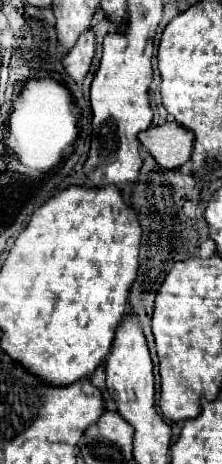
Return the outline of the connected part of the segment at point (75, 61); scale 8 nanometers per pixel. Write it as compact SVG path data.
M89 29L87 33L83 33L79 37L79 41L75 43L75 47L63 57L63 65L67 69L67 73L77 81L81 83L83 77L87 75L89 67L91 67L91 59L95 55L95 35L93 31Z

